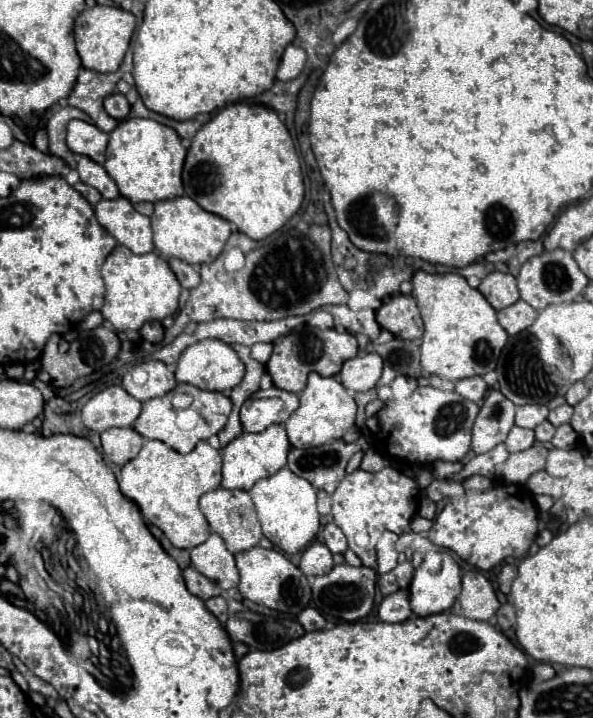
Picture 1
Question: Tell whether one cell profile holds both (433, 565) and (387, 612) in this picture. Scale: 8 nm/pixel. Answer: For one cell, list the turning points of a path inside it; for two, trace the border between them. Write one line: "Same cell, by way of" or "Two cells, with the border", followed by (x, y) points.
Two cells, with the border (408, 590), (410, 606), (414, 614)

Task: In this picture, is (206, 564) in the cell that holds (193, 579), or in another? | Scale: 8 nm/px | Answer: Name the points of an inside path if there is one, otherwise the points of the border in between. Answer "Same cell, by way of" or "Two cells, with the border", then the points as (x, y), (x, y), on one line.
Two cells, with the border (191, 566), (201, 573), (202, 576), (207, 577), (215, 585), (218, 585), (224, 594)

